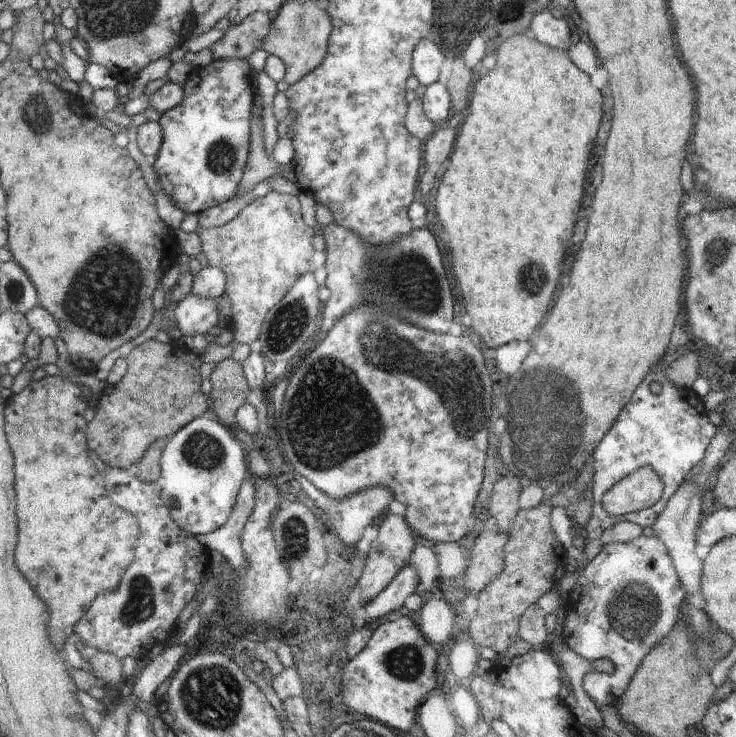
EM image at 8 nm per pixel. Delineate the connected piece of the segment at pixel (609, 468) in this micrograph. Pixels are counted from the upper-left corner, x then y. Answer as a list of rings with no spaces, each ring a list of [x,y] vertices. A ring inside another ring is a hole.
[[[662,356],[650,372],[642,379],[632,398],[625,404],[608,429],[604,438],[596,445],[592,454],[594,475],[590,486],[593,500],[589,521],[582,532],[592,539],[600,539],[601,534],[615,524],[628,521],[638,526],[652,527],[658,515],[666,506],[666,501],[676,492],[680,483],[689,474],[695,472],[705,457],[708,445],[716,434],[717,426],[710,423],[704,401],[690,388],[678,386],[666,376],[665,371],[672,360]],[[651,382],[662,384],[662,392],[653,394],[649,390]],[[651,466],[663,482],[663,493],[660,500],[650,508],[622,516],[610,516],[602,508],[602,495],[619,480],[632,474],[637,468]]]

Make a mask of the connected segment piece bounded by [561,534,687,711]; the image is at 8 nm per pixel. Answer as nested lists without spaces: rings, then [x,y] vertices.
[[[642,534],[630,542],[608,543],[596,558],[582,565],[564,604],[561,636],[570,650],[588,662],[612,662],[612,674],[592,669],[583,679],[586,694],[600,711],[619,702],[644,657],[680,618],[686,597],[672,559],[656,536]]]

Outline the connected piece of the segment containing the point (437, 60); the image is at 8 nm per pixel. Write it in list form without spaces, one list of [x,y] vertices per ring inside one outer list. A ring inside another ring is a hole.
[[[428,35],[424,37],[414,49],[412,72],[422,86],[430,86],[438,81],[440,66],[446,57],[440,48],[430,40]]]

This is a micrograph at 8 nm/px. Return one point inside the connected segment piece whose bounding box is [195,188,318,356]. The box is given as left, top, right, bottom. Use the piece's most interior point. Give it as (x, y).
(262, 252)

